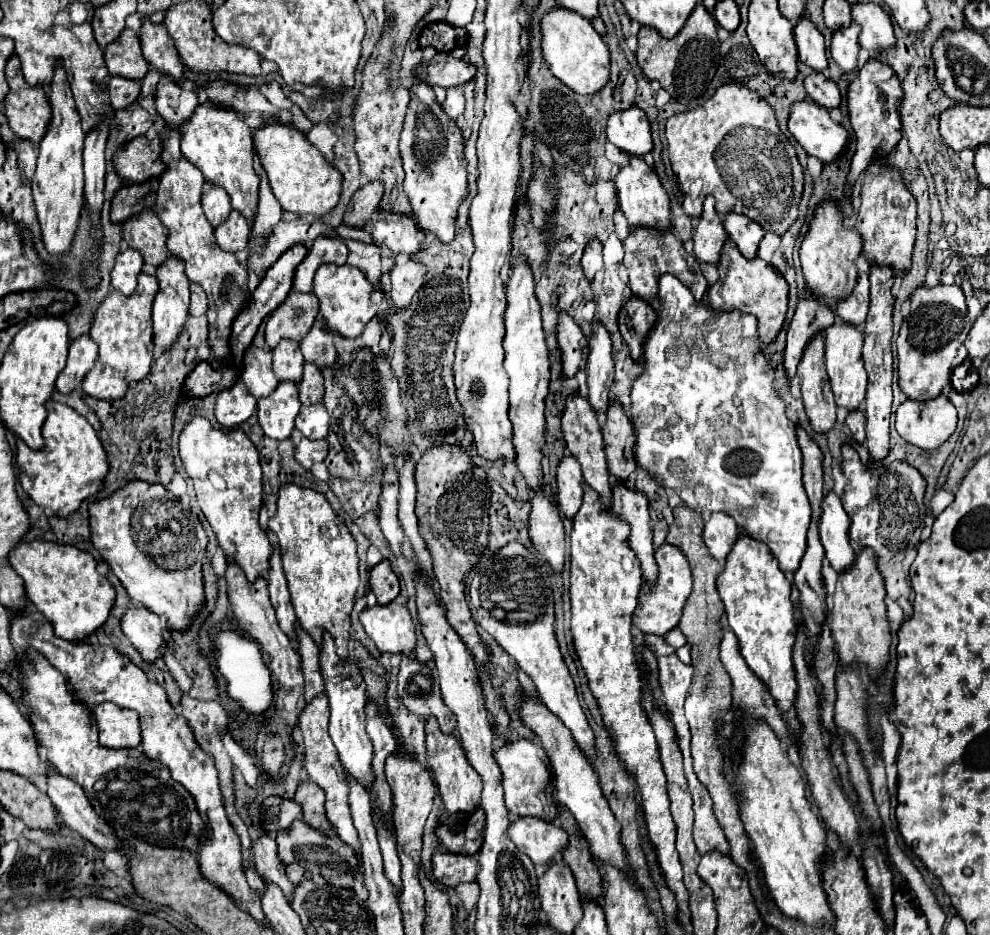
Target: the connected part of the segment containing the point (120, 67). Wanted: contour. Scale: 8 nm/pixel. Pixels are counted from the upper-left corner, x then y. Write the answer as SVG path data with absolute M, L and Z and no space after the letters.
M124 28L118 40L104 48L104 62L110 76L122 76L128 80L142 80L150 64L142 56L138 36Z

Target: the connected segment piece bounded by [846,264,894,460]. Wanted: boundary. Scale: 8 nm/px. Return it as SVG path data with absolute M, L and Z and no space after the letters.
M872 264L870 266L870 310L864 322L864 364L868 372L868 388L864 400L864 412L858 408L856 412L848 412L846 426L850 428L852 436L862 442L864 440L864 426L866 426L866 448L872 460L880 460L888 454L890 448L890 406L892 406L892 310L894 310L894 296L892 296L894 276L892 270Z

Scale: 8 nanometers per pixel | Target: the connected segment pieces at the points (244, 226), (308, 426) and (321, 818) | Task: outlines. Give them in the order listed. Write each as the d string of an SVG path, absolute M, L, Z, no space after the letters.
M232 210L228 220L216 228L216 242L226 252L238 252L248 246L248 232L248 220Z
M322 402L312 406L302 406L296 416L296 428L310 440L326 438L328 424L330 424L330 416Z
M312 778L302 780L298 784L294 800L302 806L302 812L304 812L302 816L306 824L310 824L312 828L318 828L320 832L330 830L330 822L324 812L324 790Z

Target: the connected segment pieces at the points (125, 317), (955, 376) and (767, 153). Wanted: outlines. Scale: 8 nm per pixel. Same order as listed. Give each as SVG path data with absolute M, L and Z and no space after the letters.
M140 274L138 286L130 296L112 292L98 306L90 336L98 344L100 352L94 367L82 382L82 390L88 396L102 400L116 400L126 394L130 382L138 382L144 380L144 376L148 376L152 368L152 352L154 352L152 320L150 320L152 316L148 314L156 292L158 292L158 280L154 276Z
M966 359L953 370L951 375L951 384L956 391L963 392L973 389L966 383L966 377L971 367L973 367L973 365L970 359Z
M734 82L722 84L714 92L714 96L708 98L702 106L690 110L690 112L670 116L666 122L666 138L668 138L672 170L680 182L684 196L690 198L690 200L684 200L684 212L688 216L700 216L702 200L706 198L706 194L712 194L716 198L716 212L720 216L724 216L724 228L726 228L728 236L736 242L738 250L746 258L756 256L758 242L762 240L764 230L784 234L788 230L788 226L796 220L798 202L800 202L802 188L804 188L802 166L796 158L796 152L794 152L790 140L780 132L772 108L756 92L752 92L740 84L734 84Z

